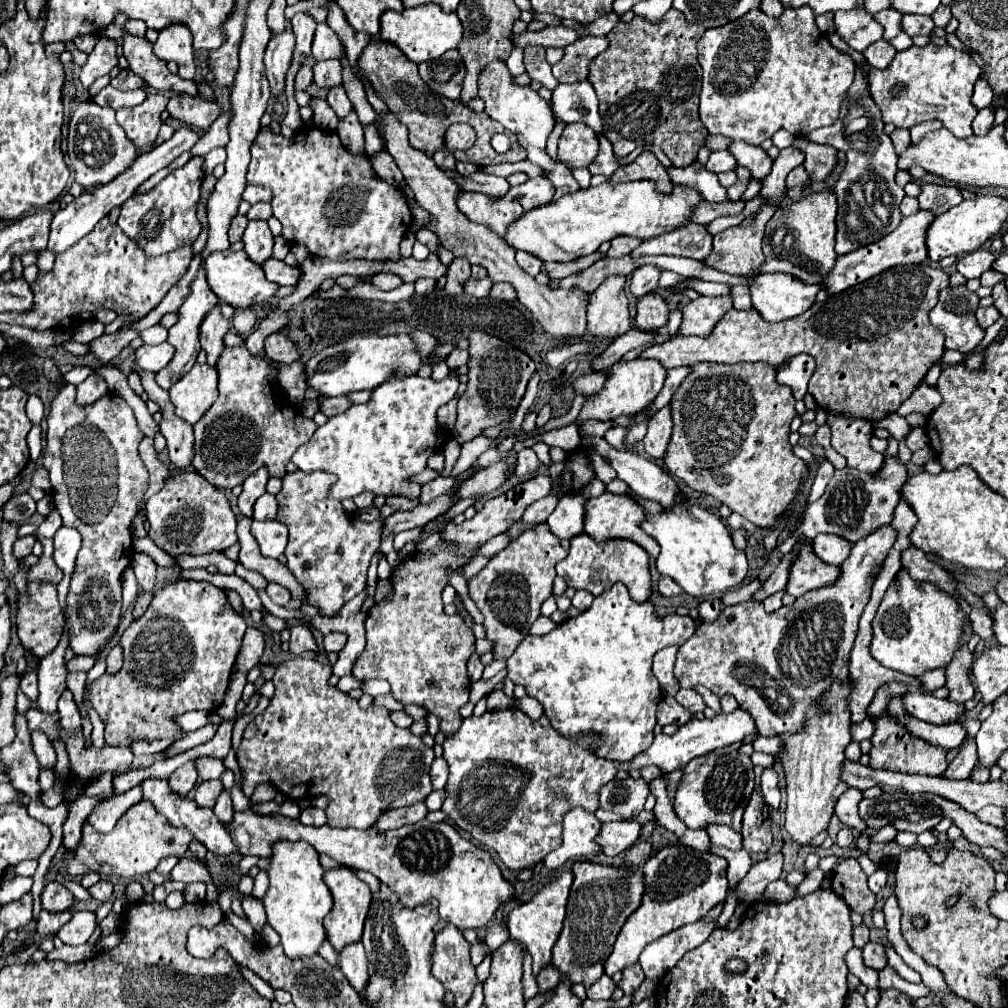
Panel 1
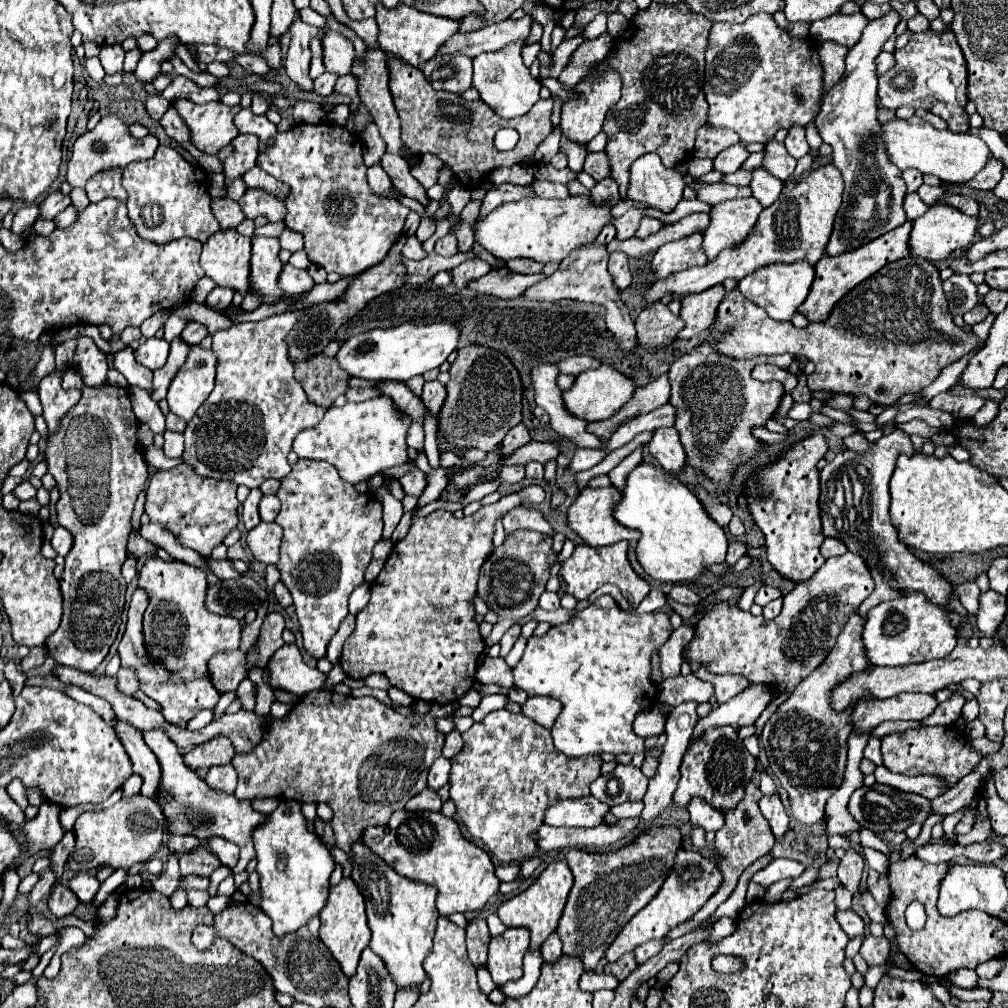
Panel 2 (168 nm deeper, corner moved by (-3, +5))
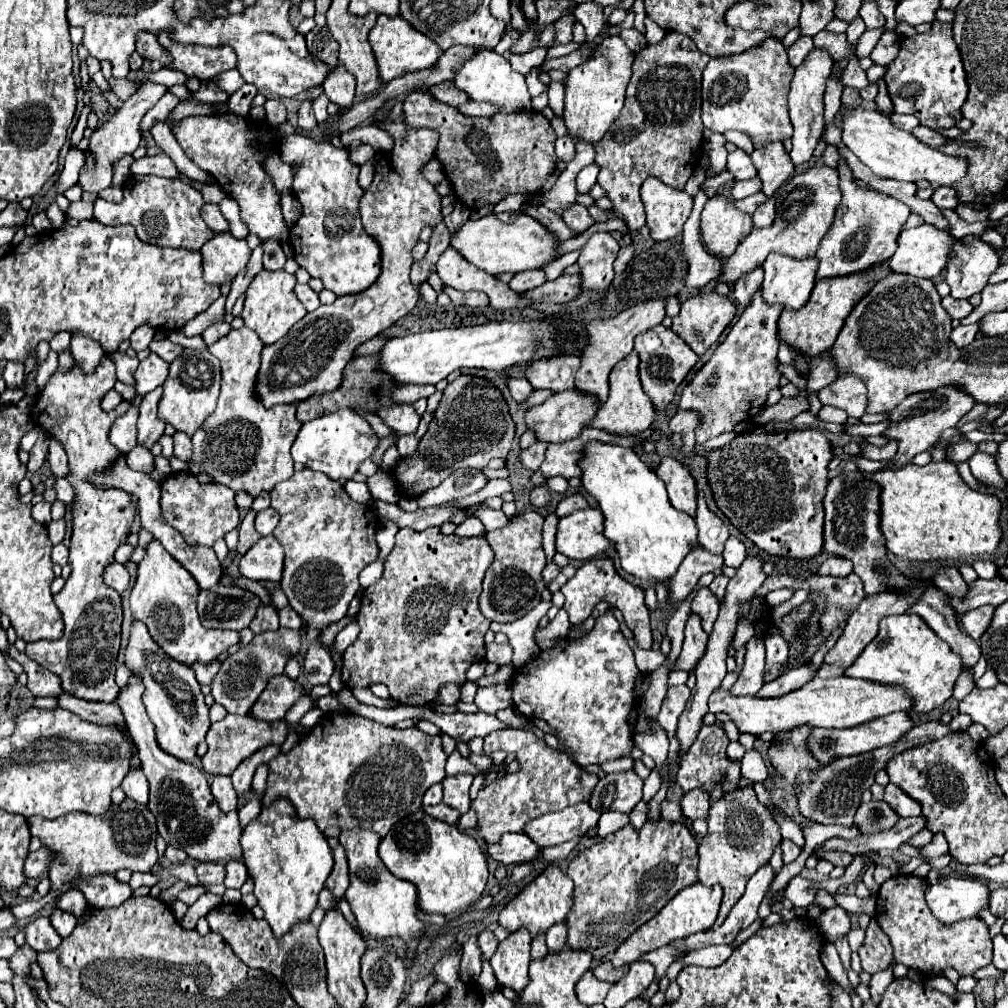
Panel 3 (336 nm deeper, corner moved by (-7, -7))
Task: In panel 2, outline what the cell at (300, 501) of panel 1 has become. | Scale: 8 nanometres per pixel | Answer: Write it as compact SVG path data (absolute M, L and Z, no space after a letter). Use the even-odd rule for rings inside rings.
M299 458L277 490L281 512L275 522L283 528L277 568L289 588L299 616L305 650L323 658L327 642L347 616L351 592L363 584L373 546L381 540L383 510L371 494L359 494L353 484L339 478L335 466Z

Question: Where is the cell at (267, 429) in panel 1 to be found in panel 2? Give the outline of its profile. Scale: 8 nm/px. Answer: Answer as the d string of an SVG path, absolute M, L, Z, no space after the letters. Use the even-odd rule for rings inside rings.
M309 308L295 312L283 312L261 322L241 322L233 324L227 330L213 334L213 352L217 356L217 380L215 388L203 406L197 410L195 418L187 424L185 430L185 452L183 462L193 466L201 476L233 480L235 484L245 484L249 488L261 486L267 478L285 478L291 472L287 454L295 436L311 426L317 426L325 416L325 408L307 400L305 390L293 376L293 364L287 354L287 334L295 328L297 320Z

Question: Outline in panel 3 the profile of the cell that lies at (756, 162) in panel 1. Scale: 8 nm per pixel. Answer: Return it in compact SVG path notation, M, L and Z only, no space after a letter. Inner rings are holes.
M769 198L767 204L761 204L751 218L753 218L753 226L755 228L771 226L773 220L775 220L775 198Z

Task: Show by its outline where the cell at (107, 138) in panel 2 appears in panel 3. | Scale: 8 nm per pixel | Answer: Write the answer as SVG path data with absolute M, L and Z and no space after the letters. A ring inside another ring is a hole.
M157 154L153 158L145 156L145 158L131 164L131 172L137 176L147 176L147 174L155 174L155 176L163 176L163 178L177 178L179 176L179 170L175 168L173 160L167 154Z

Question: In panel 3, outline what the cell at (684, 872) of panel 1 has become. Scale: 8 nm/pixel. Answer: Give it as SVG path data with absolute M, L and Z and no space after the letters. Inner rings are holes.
M697 882L691 888L685 888L683 892L679 892L679 896L675 896L675 900L671 900L671 904L667 904L667 908L663 908L663 912L659 912L659 916L655 916L655 920L649 920L647 924L643 924L643 928L639 928L635 936L629 936L629 940L617 948L617 952L611 958L611 964L615 968L623 964L631 964L649 950L667 946L669 942L677 938L685 938L689 934L709 930L718 916L721 896L723 896L723 890L719 886L703 886Z

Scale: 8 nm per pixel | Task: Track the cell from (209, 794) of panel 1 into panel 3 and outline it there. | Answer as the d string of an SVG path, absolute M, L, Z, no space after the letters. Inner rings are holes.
M129 798L117 806L113 804L103 816L71 812L67 816L59 816L59 820L32 816L27 822L31 836L39 838L45 848L55 852L55 860L49 866L53 888L59 888L59 884L69 880L115 874L121 868L129 868L133 872L151 872L157 862L155 816L147 806L141 806Z

